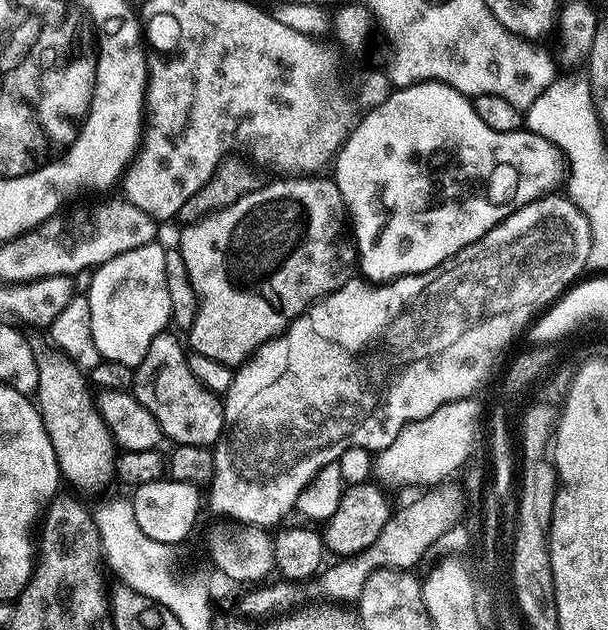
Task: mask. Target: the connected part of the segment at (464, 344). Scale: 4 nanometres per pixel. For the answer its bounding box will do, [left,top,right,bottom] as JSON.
[206,191,591,530]

